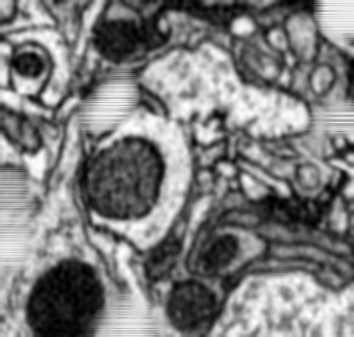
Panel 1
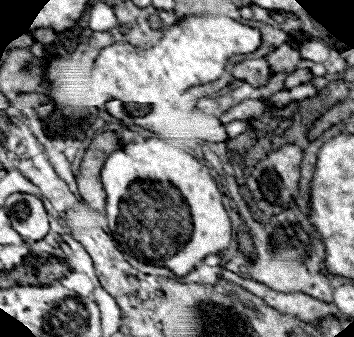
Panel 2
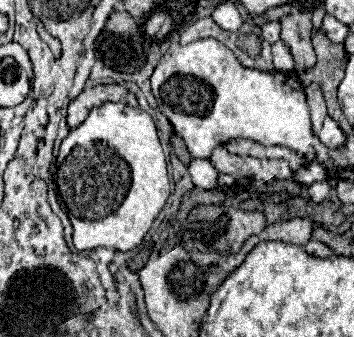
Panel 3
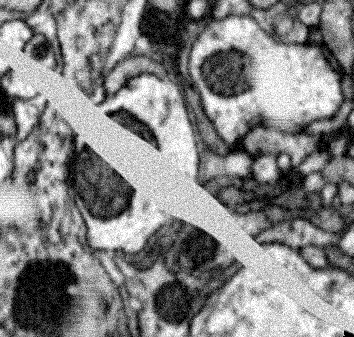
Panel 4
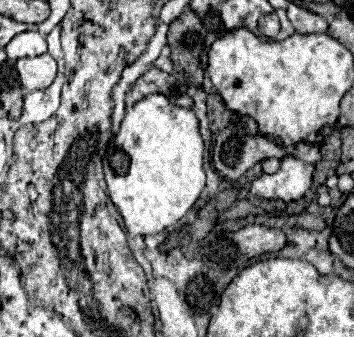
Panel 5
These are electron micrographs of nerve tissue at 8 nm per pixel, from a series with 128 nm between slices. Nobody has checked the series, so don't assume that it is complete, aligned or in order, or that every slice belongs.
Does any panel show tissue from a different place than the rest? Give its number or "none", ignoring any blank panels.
none

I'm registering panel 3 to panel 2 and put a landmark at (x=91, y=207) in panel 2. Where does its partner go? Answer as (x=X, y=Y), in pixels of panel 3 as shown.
(x=59, y=126)

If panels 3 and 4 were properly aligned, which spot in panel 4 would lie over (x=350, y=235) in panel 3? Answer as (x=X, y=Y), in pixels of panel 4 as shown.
(x=347, y=246)

